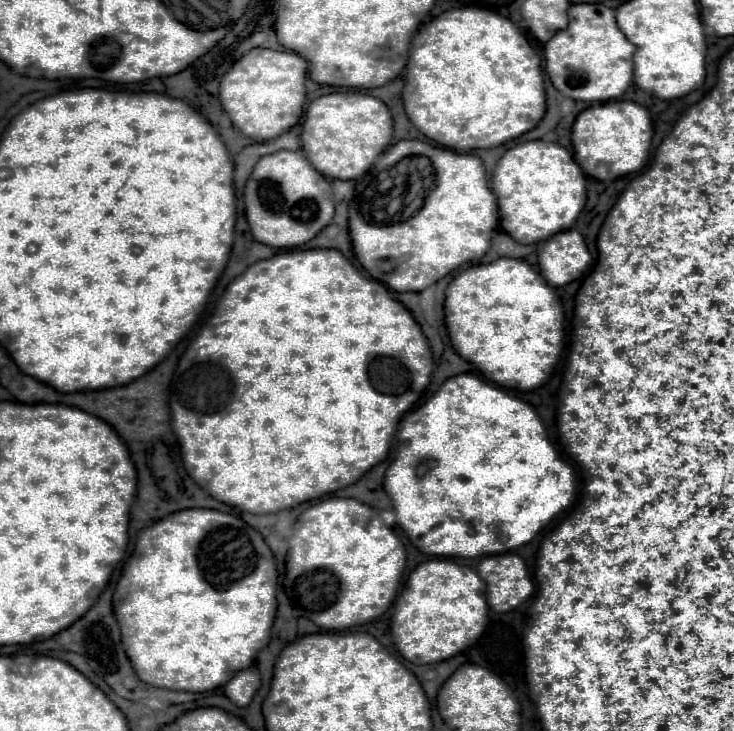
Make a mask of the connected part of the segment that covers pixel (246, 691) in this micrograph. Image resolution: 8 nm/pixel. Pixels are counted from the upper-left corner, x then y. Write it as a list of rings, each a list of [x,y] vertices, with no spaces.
[[[252,666],[242,672],[238,672],[226,686],[224,694],[236,704],[236,706],[248,706],[254,692],[260,688],[260,672]]]

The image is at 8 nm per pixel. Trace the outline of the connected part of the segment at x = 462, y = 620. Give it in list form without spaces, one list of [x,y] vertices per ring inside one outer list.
[[[448,558],[422,562],[396,598],[390,632],[398,652],[414,664],[434,664],[472,646],[484,632],[488,618],[486,584],[474,569]]]

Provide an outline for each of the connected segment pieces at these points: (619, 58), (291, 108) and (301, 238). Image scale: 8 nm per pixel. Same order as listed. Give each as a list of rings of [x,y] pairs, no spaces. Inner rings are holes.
[[[570,4],[570,24],[543,47],[546,73],[558,92],[572,100],[606,102],[620,98],[632,82],[634,44],[616,26],[614,10],[604,4]]]
[[[254,48],[248,54],[244,54],[220,80],[220,102],[222,108],[226,110],[226,114],[230,116],[232,124],[246,134],[248,138],[256,140],[256,142],[264,142],[264,140],[272,140],[278,138],[280,134],[284,134],[286,130],[290,130],[292,126],[298,124],[302,110],[304,110],[304,100],[306,100],[306,68],[308,62],[298,56],[296,52],[288,52],[288,50],[268,50],[268,48]]]
[[[280,150],[258,160],[244,186],[246,218],[252,236],[274,248],[294,248],[312,240],[334,216],[328,180],[316,172],[302,152]]]

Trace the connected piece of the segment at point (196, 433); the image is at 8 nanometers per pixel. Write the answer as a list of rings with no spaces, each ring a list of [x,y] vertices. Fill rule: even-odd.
[[[336,249],[280,251],[268,260],[252,264],[244,274],[240,274],[228,284],[212,316],[184,352],[182,362],[178,362],[172,382],[172,428],[176,434],[192,432],[178,434],[184,468],[194,478],[194,482],[200,488],[204,488],[212,498],[250,514],[278,512],[320,498],[324,494],[332,494],[340,488],[354,484],[364,472],[368,472],[372,466],[376,466],[388,456],[394,432],[404,412],[408,412],[410,406],[414,406],[420,392],[430,384],[430,372],[432,352],[428,340],[422,334],[422,328],[412,318],[412,314],[388,294],[388,290],[380,282],[362,276],[350,264],[350,260],[344,258]]]

